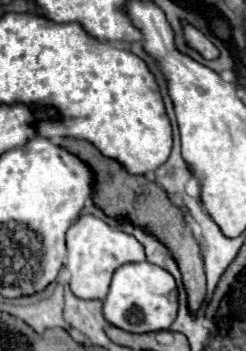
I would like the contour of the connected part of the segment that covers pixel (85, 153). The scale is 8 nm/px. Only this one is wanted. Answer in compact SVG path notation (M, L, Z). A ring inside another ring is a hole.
M60 138L58 144L66 150L70 150L72 154L76 154L80 160L84 160L96 174L96 186L94 186L94 200L96 206L112 206L112 214L110 216L128 216L130 222L134 226L144 228L146 232L150 232L152 236L156 236L172 254L172 258L178 264L178 270L182 274L182 284L186 288L188 294L188 312L192 316L198 314L204 296L206 296L206 276L204 276L204 262L202 262L202 254L200 254L200 244L192 232L192 228L186 224L184 220L184 212L172 204L172 200L168 198L166 190L160 188L156 182L150 182L144 176L134 176L128 174L124 170L124 166L120 166L120 162L112 160L112 158L104 158L100 154L100 150L96 150L96 146L92 146L88 140L84 138ZM146 186L148 194L144 200L138 198L138 188Z

